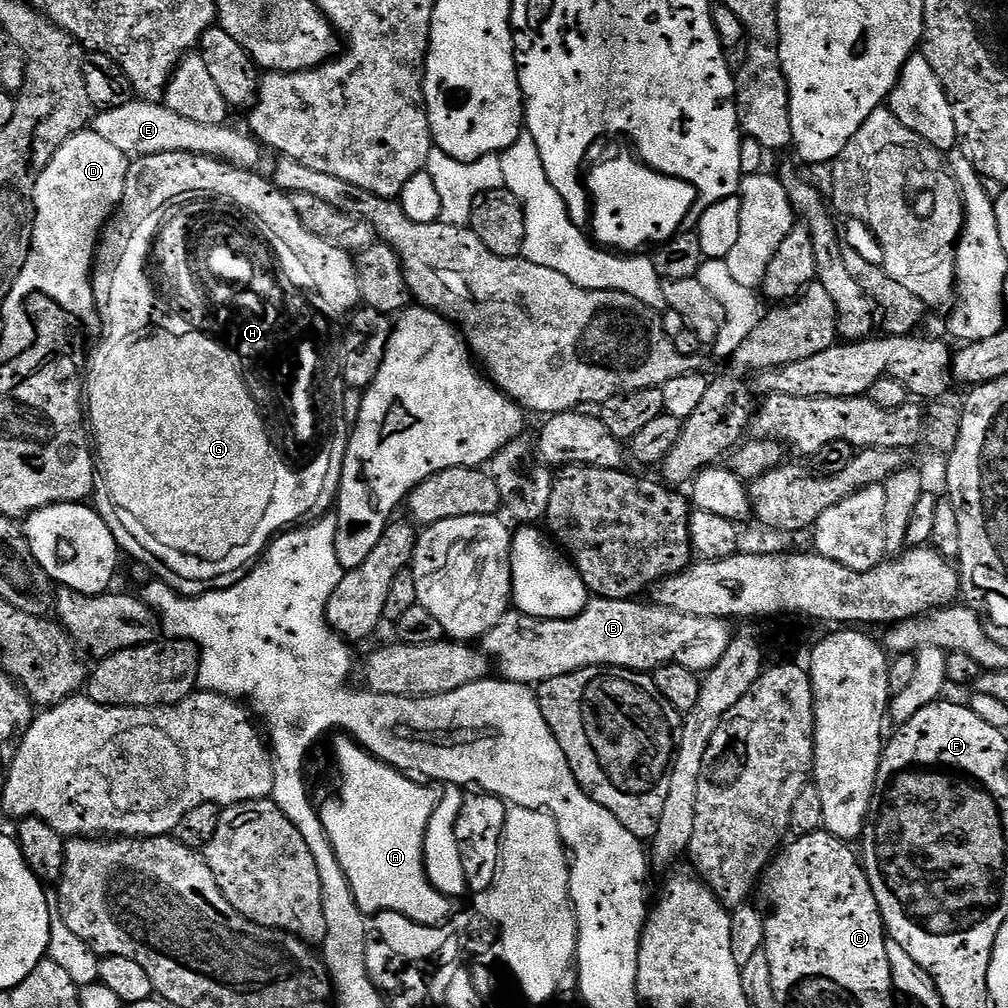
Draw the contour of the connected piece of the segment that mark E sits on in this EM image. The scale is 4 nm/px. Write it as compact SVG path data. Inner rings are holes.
M139 98L126 102L126 106L97 111L90 121L90 131L98 134L98 138L106 138L106 142L118 146L118 150L122 150L129 158L189 152L195 156L210 156L241 168L255 169L255 164L266 155L264 145L247 131L239 132L236 128L228 127L227 123L206 126L206 122L190 122L190 118L174 114L167 103Z

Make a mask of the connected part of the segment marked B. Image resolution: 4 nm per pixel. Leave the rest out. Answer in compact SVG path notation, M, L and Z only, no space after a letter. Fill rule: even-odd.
M592 598L589 599L588 605L574 618L534 618L525 612L509 610L509 612L500 619L498 626L494 626L494 630L490 630L483 636L482 651L484 655L492 661L495 671L499 673L503 679L509 680L510 682L518 682L519 684L538 686L550 678L562 678L562 674L570 674L574 670L582 670L583 668L628 668L632 672L648 674L662 667L664 664L677 664L678 666L686 666L690 670L694 670L697 674L703 674L707 672L708 669L713 668L715 664L724 657L728 645L731 644L734 639L734 631L732 632L733 625L727 620L691 616L690 614L682 614L678 610L663 608L661 604L655 602L639 604L640 602L641 601L636 598L630 600L601 600L599 598Z

